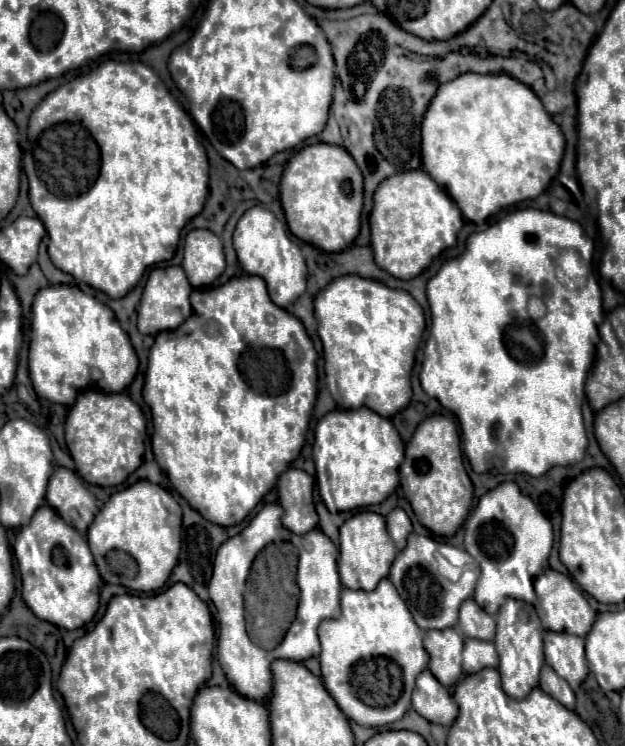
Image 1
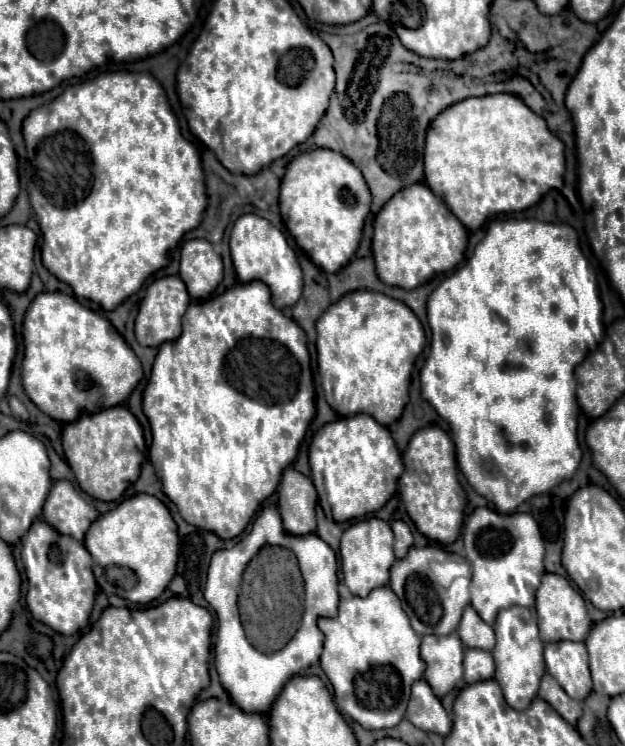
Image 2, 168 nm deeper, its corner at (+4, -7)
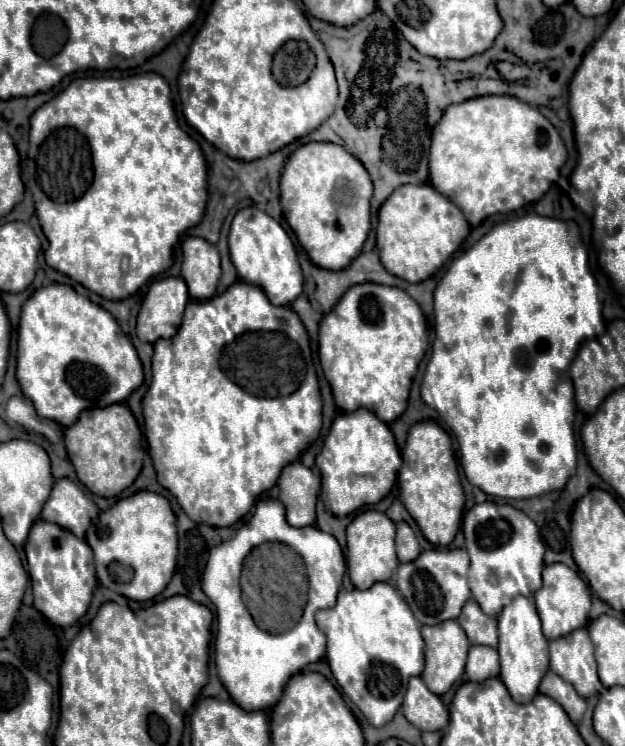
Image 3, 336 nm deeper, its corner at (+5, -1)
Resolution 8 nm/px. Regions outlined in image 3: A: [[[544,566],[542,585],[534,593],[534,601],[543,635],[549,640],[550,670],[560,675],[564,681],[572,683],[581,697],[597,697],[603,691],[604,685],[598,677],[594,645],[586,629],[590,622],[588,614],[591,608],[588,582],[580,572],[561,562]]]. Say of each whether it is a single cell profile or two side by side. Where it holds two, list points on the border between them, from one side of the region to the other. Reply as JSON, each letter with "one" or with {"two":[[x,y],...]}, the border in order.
{"A":{"two":[[585,627],[576,628],[567,634],[549,640]]}}

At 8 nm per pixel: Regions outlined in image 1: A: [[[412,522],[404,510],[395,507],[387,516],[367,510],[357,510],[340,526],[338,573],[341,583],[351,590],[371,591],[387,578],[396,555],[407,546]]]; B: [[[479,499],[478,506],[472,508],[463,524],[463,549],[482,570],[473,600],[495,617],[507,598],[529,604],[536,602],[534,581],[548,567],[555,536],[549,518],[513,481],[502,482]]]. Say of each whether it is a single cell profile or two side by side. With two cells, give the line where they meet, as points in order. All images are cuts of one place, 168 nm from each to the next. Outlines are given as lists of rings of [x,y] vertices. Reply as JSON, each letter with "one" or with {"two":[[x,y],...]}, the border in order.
{"A":{"two":[[385,516],[387,532],[398,551]]},"B":"one"}

